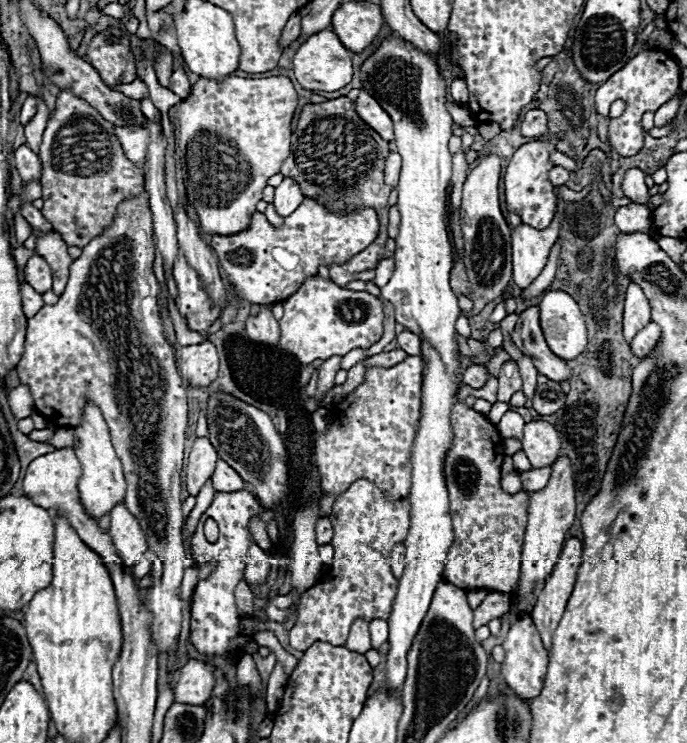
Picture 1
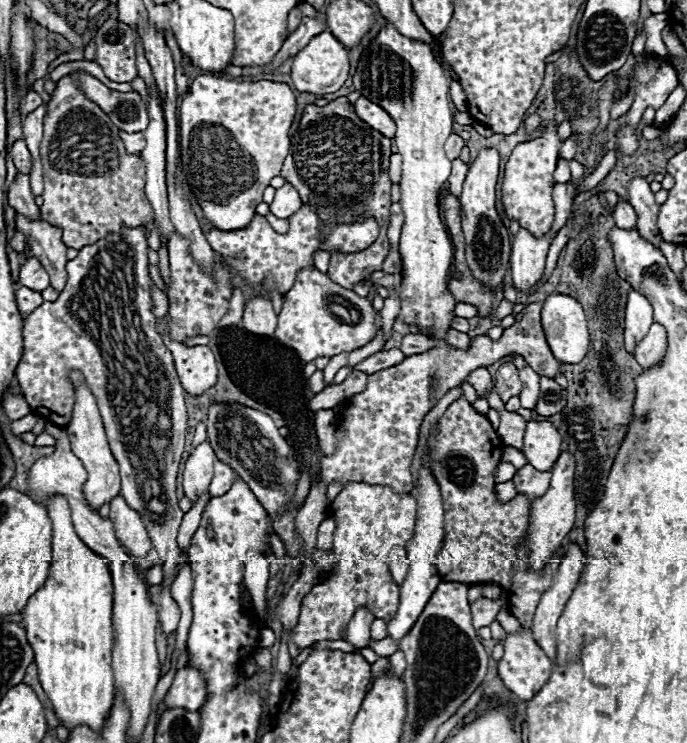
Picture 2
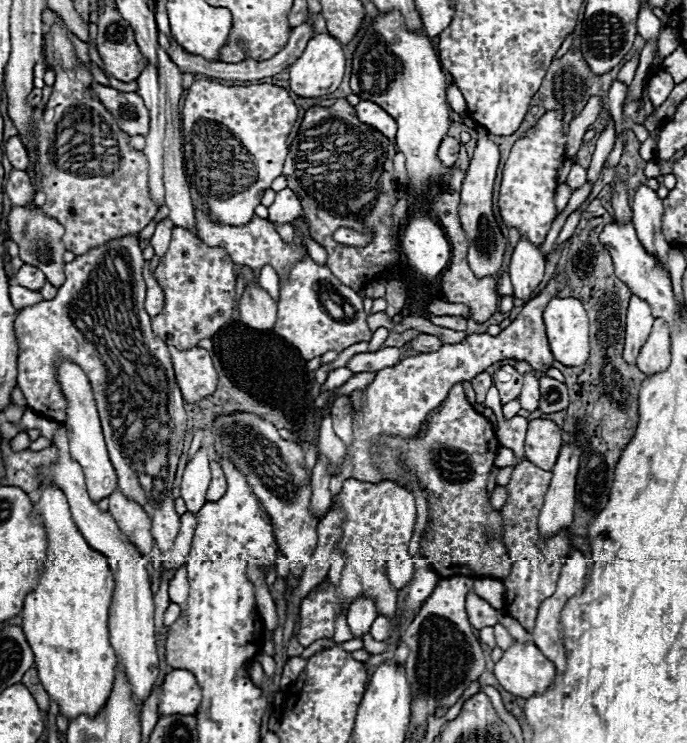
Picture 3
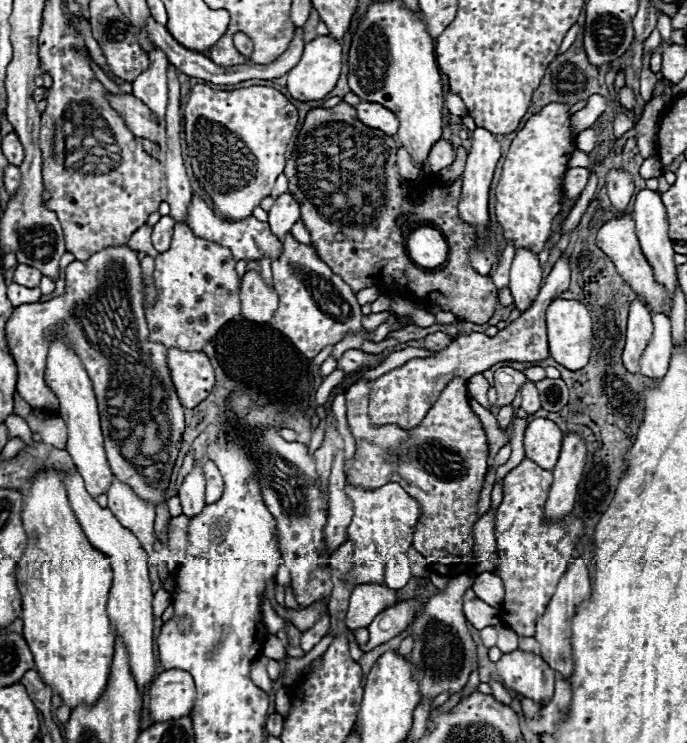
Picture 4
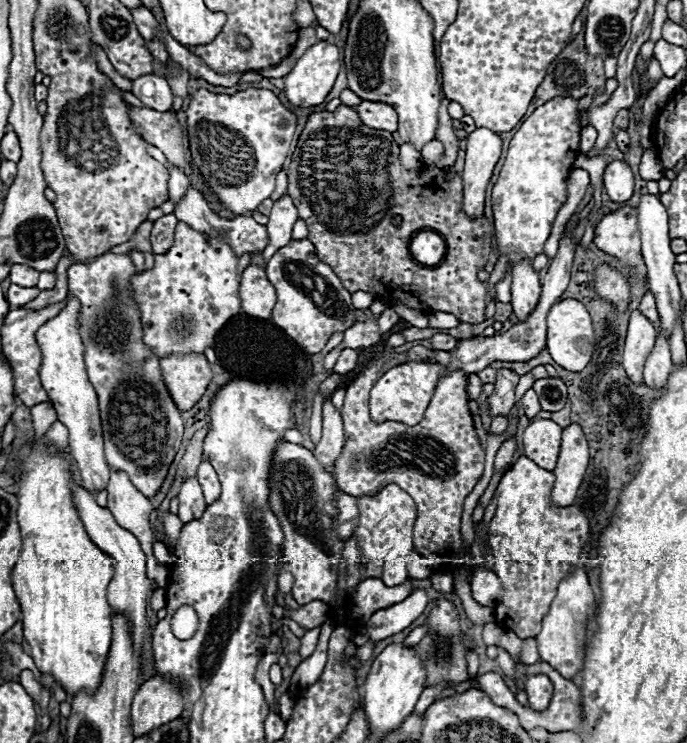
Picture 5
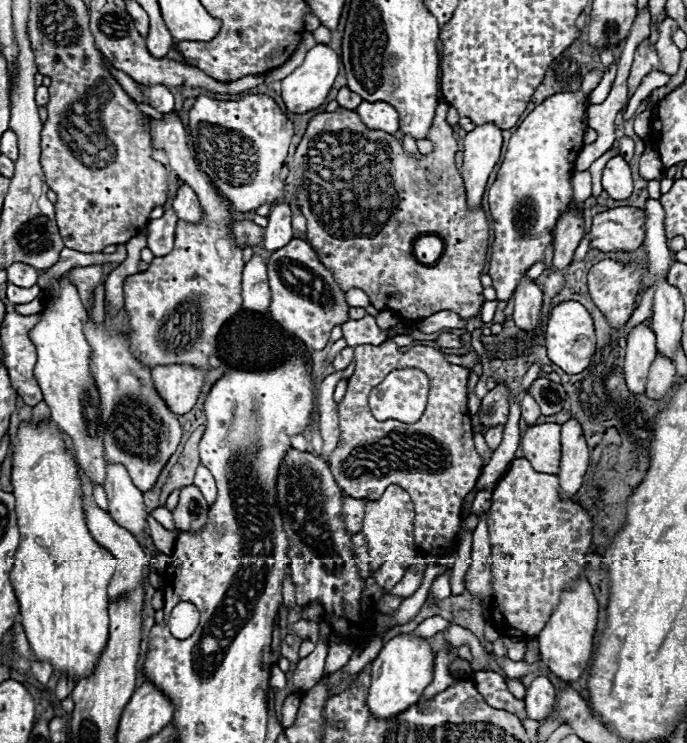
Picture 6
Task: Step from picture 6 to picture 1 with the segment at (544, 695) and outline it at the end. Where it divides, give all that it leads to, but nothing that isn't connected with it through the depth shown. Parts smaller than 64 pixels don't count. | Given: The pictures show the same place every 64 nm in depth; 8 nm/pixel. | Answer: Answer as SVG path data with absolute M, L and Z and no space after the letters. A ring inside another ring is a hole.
M528 614L520 616L520 620L510 628L502 646L506 650L506 658L502 662L502 676L504 676L506 684L522 700L532 700L542 690L542 684L544 684L544 678L546 678L546 668L548 668L548 652L542 646L540 636L538 636L538 632L532 624L532 618Z

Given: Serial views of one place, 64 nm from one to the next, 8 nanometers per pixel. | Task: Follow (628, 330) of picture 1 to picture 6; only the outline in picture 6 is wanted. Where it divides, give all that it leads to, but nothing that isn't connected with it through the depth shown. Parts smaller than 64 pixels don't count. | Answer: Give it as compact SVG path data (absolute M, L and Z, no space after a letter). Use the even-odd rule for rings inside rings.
M636 326L628 338L626 358L624 358L624 374L626 386L632 394L646 392L648 370L656 358L656 338L648 326Z

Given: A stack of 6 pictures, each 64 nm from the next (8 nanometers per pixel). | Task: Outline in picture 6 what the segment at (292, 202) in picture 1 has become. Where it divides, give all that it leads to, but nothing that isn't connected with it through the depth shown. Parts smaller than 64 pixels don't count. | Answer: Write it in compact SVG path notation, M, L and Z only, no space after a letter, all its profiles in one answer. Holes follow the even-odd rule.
M278 202L274 206L274 210L270 212L268 220L270 222L264 228L264 246L266 246L266 250L274 252L274 250L286 246L294 238L294 232L292 232L292 210L290 210L290 206Z

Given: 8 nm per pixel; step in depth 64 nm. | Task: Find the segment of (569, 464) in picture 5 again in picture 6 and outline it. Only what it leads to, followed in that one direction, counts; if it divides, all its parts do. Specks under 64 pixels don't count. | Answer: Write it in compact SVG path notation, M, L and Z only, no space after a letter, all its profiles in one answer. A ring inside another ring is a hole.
M570 418L562 424L562 462L560 462L560 496L570 498L582 486L588 468L588 446L580 424Z

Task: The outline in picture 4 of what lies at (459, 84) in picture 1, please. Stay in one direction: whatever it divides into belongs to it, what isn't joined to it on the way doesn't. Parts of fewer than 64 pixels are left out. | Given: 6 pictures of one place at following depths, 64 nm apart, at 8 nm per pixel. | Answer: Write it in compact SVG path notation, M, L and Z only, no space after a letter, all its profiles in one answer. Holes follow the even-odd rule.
M448 94L448 96L446 96L446 108L450 110L450 114L454 114L454 116L460 116L460 118L468 114L466 106L462 104L462 100L460 100L458 96L454 96L454 94Z

